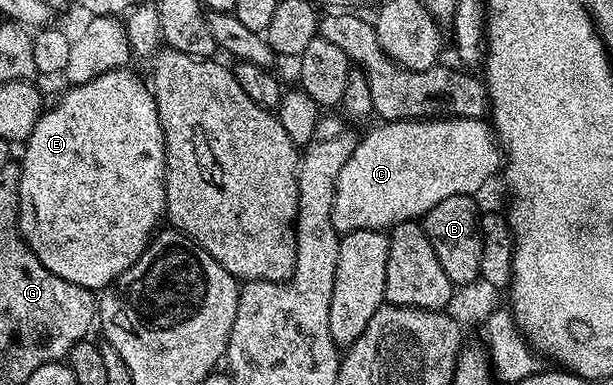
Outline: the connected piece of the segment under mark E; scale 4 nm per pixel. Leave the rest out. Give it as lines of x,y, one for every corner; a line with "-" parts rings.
130,67
109,70
109,74
101,74
84,84
68,87
66,89
68,92
40,116
37,126
33,126
33,134
22,145
19,229
23,231
23,238
33,250
33,254
37,254
37,258
48,270
82,288
102,290
125,270
132,268
140,254
151,243
153,233
160,227
159,219
161,221
164,219
167,210
167,155
163,145
163,127
159,121
155,93
149,87
148,81
146,84
137,73
131,71

